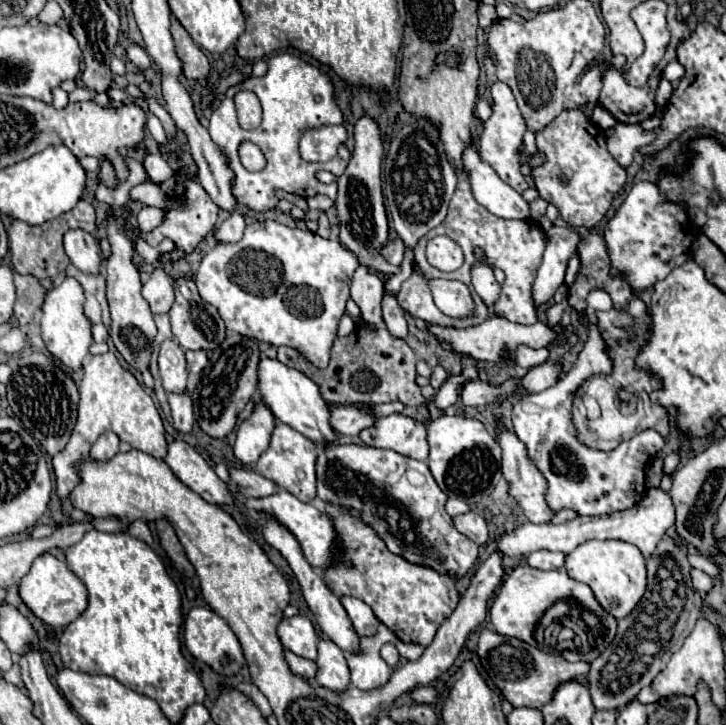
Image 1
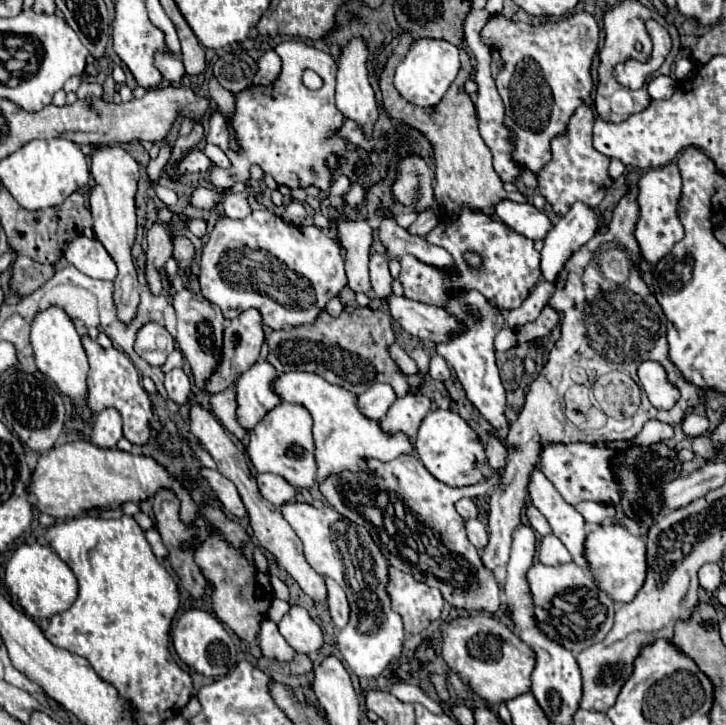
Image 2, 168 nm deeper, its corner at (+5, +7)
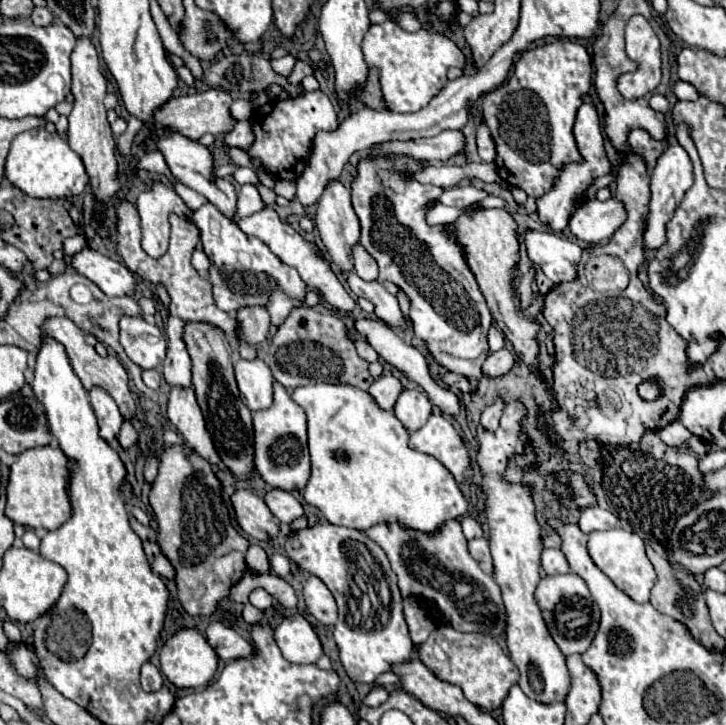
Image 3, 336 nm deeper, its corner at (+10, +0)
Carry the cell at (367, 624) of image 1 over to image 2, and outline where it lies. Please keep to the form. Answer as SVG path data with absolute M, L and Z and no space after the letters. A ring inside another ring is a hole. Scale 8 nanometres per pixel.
M326 577L326 589L328 589L328 595L326 595L328 613L330 613L336 627L344 627L348 623L348 617L350 617L350 607L348 607L346 595L338 587L338 583L334 583L330 577Z

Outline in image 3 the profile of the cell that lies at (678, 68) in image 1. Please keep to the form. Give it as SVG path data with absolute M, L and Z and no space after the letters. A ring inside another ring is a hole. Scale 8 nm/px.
M681 80L675 84L674 94L679 100L687 101L695 101L699 97L699 93L693 85Z

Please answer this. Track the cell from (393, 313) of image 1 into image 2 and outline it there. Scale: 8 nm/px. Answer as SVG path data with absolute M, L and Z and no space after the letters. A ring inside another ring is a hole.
M380 253L370 255L370 281L372 281L372 291L378 299L392 293L392 275L388 271L386 255Z

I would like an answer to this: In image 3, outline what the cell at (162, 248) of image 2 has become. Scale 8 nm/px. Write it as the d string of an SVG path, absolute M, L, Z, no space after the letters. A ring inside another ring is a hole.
M155 182L151 190L145 190L139 194L137 210L139 210L139 218L141 218L141 230L143 230L143 250L151 258L161 258L169 248L169 214L175 213L186 219L191 219L193 214L185 206L185 202L177 196L177 192L171 186L165 186L161 182Z

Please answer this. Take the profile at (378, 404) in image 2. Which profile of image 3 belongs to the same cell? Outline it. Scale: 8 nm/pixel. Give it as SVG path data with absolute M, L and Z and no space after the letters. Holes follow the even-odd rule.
M385 374L385 376L381 376L381 378L377 378L377 380L373 382L373 386L369 388L369 394L371 394L373 400L379 404L379 408L383 408L383 410L393 410L395 400L397 400L397 396L401 394L401 390L403 390L401 382L399 382L395 376Z

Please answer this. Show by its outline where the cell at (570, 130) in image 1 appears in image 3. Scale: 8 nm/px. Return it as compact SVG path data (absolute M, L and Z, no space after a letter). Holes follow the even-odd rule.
M583 104L579 108L577 118L575 118L573 134L575 134L577 148L579 148L579 154L581 154L583 160L581 162L563 164L559 174L557 174L555 184L551 186L551 190L547 190L545 196L537 198L537 214L539 214L541 222L547 224L549 228L553 228L555 232L561 232L561 230L567 228L569 216L573 212L573 204L577 200L581 200L581 196L587 192L587 188L593 184L593 180L611 170L611 162L609 162L609 156L607 156L605 146L603 146L603 128L601 128L601 120L599 120L599 114L595 110L595 106Z

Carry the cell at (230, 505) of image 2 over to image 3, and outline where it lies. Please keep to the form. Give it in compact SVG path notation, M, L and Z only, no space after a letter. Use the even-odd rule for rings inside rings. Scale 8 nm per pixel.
M235 490L231 502L243 532L257 540L269 540L277 536L279 524L273 520L273 514L265 506L263 498L251 494L249 490Z

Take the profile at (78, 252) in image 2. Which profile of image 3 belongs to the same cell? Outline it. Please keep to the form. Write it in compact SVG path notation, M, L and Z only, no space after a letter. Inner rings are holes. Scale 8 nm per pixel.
M89 246L75 252L69 258L69 264L75 272L97 284L107 296L125 296L135 290L135 278L121 262L111 260Z

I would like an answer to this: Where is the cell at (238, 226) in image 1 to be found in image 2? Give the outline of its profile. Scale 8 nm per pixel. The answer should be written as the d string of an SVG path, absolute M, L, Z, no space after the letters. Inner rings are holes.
M246 185L246 189L240 191L240 193L226 195L226 199L222 201L226 215L232 217L232 219L244 219L246 215L250 215L252 213L252 207L248 203L248 195L254 195L252 185Z

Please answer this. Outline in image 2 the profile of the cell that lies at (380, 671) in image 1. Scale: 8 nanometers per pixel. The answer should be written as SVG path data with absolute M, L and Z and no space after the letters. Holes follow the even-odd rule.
M294 501L282 507L282 515L300 537L304 545L304 557L310 567L324 577L332 577L346 591L350 603L350 621L338 633L338 649L344 661L358 677L378 677L400 659L404 647L402 619L396 611L392 611L390 595L386 595L386 583L390 579L388 563L382 557L378 545L370 539L370 533L364 527L342 517L332 507L316 509L312 505Z

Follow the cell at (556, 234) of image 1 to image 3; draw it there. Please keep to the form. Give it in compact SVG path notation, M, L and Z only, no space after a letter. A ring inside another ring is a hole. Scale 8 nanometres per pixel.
M593 198L583 202L569 218L569 230L575 238L587 244L599 244L611 238L613 232L625 222L625 208L615 198L605 202Z

